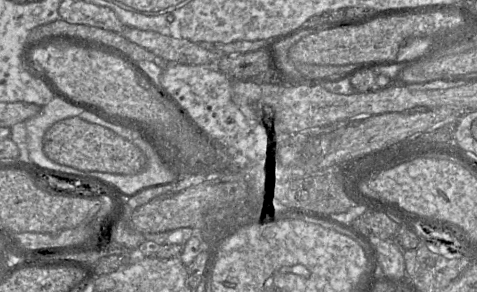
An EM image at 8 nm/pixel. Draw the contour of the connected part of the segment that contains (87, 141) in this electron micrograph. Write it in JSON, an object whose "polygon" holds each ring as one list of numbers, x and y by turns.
{"polygon":[[78,116,54,123,44,134,43,151,50,160,81,171,128,175,137,174,146,166,144,153,133,143]]}

